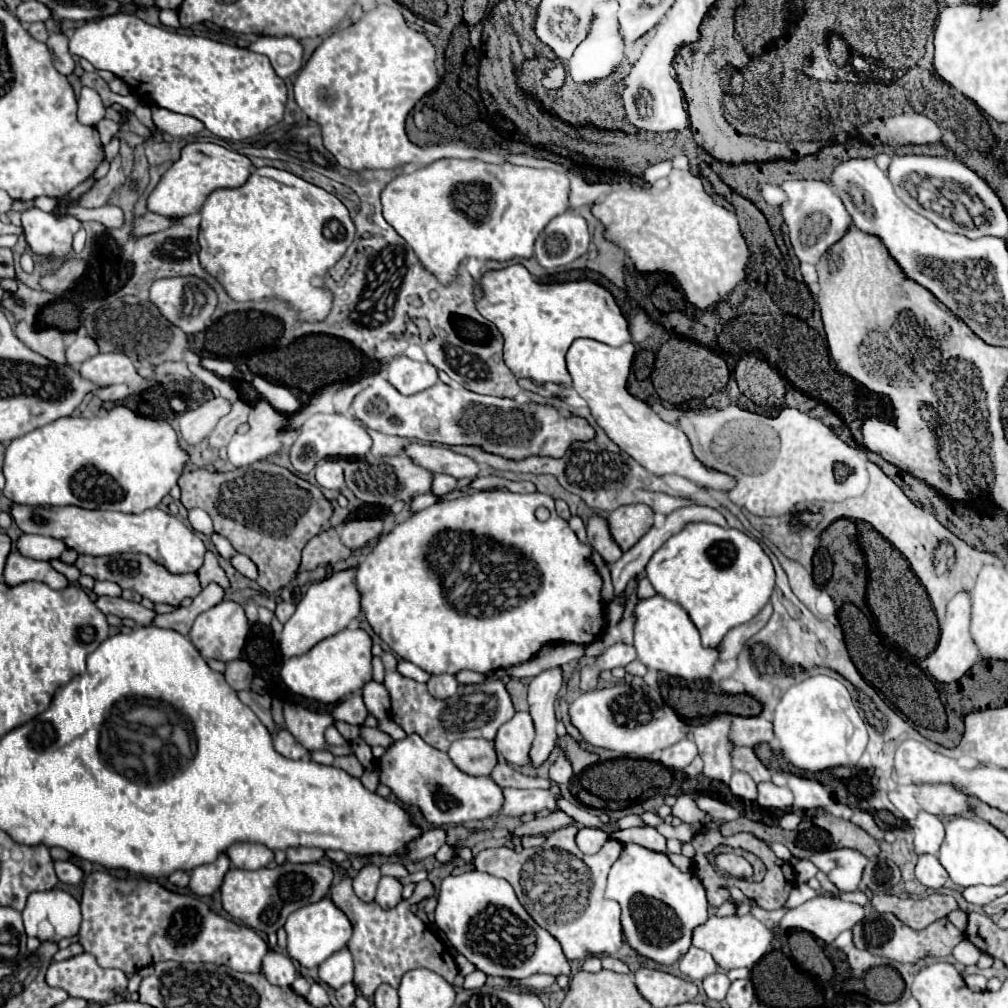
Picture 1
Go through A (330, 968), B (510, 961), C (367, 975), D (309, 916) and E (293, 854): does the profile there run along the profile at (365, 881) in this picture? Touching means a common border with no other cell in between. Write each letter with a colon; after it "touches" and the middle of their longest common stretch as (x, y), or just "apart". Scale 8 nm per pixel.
A: apart
B: apart
C: touches (358, 896)
D: apart
E: apart

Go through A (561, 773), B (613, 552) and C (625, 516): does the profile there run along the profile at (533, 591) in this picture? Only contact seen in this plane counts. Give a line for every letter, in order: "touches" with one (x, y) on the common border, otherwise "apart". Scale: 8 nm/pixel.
A: apart
B: touches (590, 546)
C: apart

